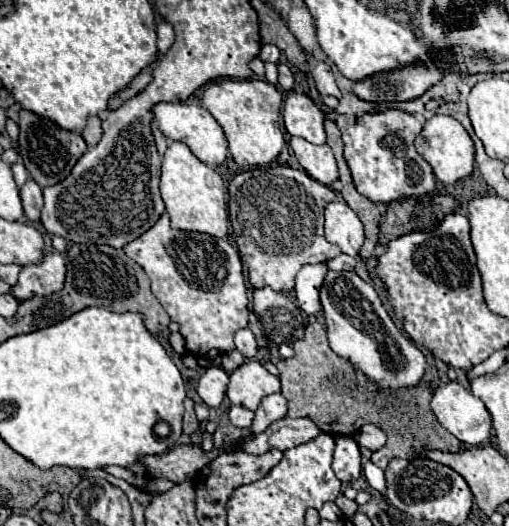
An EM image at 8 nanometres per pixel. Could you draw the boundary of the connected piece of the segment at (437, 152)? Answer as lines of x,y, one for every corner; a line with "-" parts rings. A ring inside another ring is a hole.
432,116
416,138
416,150
432,166
436,180
442,184
454,184
460,178
470,176
474,170
474,142
464,126
450,116

